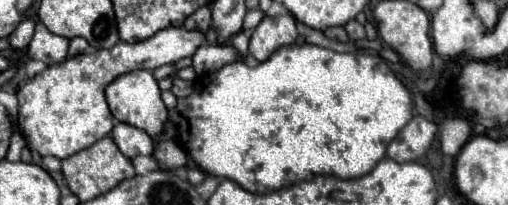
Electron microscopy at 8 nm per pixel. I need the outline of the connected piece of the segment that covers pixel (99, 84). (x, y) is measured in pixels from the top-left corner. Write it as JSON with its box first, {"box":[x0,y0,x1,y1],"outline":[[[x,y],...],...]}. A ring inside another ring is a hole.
{"box":[16,27,206,159],"outline":[[[168,27],[164,31],[158,31],[150,39],[138,43],[118,41],[112,49],[88,49],[76,57],[64,59],[62,63],[50,65],[42,73],[18,85],[16,131],[26,139],[28,149],[38,151],[40,157],[52,155],[56,159],[66,159],[76,151],[90,147],[112,131],[114,119],[106,105],[104,89],[116,77],[138,69],[154,71],[156,67],[172,65],[184,57],[192,57],[204,41],[206,37],[198,31],[186,31],[184,27]]]}

